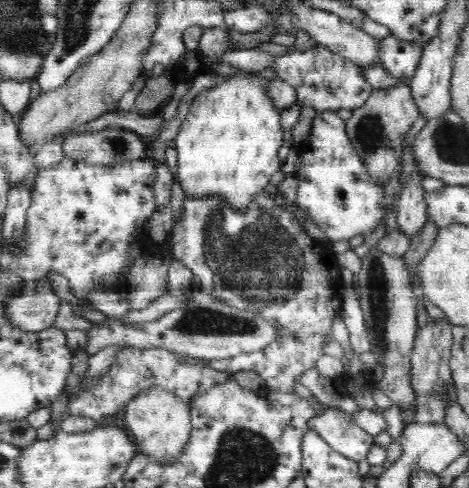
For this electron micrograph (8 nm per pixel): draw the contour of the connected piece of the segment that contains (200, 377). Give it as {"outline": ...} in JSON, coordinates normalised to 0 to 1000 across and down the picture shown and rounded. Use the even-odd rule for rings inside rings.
{"outline":[[[367,715],[258,717],[245,734],[237,758],[205,781],[194,795],[166,795],[162,807],[149,816],[143,848],[179,852],[196,861],[235,857],[252,848],[264,832],[273,832],[290,807],[328,791],[375,807],[380,820],[403,828],[405,834],[429,809],[456,795],[461,785],[486,783],[486,766],[469,766],[452,754],[426,750],[426,742],[422,746],[380,742],[380,725],[371,734]]]}

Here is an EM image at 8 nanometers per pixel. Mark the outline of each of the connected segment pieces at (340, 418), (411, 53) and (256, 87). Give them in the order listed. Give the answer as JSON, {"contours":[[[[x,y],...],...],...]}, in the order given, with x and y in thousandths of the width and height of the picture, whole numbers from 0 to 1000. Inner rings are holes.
{"contours":[[[[723,836],[695,838],[657,867],[657,883],[682,889],[716,926],[763,947],[783,939],[789,918],[800,910],[791,889],[751,861],[748,848]]],[[[840,72],[817,78],[806,90],[808,131],[827,145],[827,152],[857,168],[883,156],[900,111],[900,88],[859,82]]],[[[510,141],[505,154],[478,156],[473,168],[435,182],[412,201],[403,230],[371,283],[373,305],[380,307],[380,369],[386,385],[401,402],[418,402],[405,410],[435,414],[461,406],[495,424],[505,439],[525,439],[529,418],[563,393],[580,359],[599,344],[593,307],[606,291],[606,262],[597,250],[597,225],[588,225],[565,197],[567,166],[550,158],[550,152]]]]}

